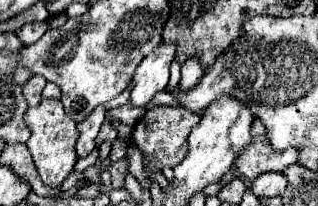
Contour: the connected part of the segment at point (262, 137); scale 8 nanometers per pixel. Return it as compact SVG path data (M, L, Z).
M254 119L252 141L246 145L246 149L242 149L242 153L238 153L234 165L242 177L252 181L266 171L284 171L286 167L296 163L296 159L298 159L296 149L288 149L284 153L274 151L266 139L264 123L260 119Z

